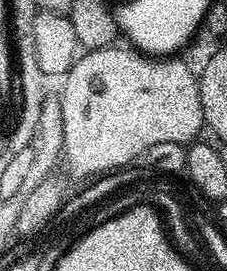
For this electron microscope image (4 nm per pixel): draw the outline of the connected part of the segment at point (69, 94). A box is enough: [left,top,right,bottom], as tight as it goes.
[19,45,205,217]

